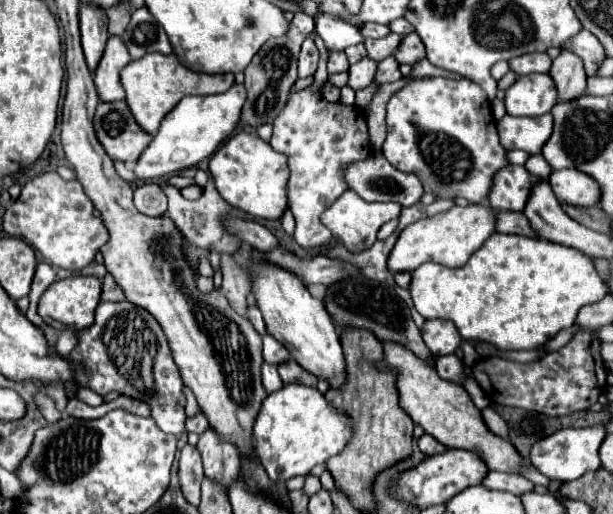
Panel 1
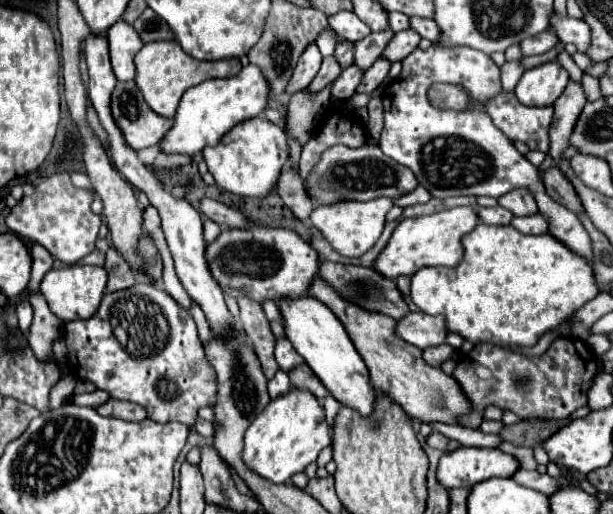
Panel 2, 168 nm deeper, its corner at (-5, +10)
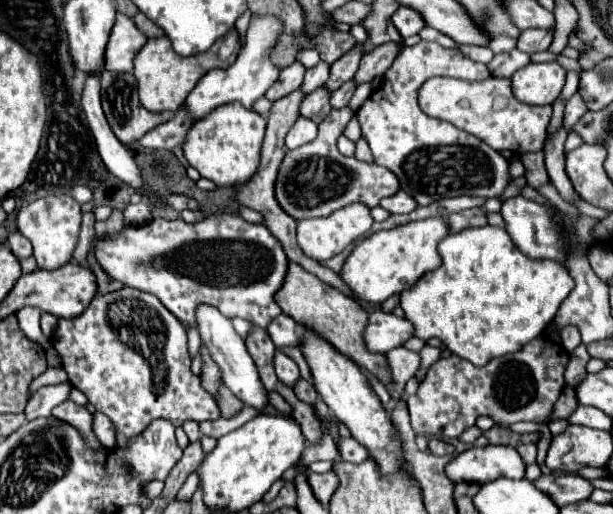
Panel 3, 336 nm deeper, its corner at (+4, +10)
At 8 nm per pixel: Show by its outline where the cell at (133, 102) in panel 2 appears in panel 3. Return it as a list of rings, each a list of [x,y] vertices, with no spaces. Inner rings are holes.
[[[108,70],[102,72],[100,76],[102,80],[102,108],[104,108],[104,114],[106,114],[106,120],[112,128],[112,132],[116,134],[116,138],[122,142],[122,144],[130,144],[130,142],[136,142],[140,140],[146,132],[150,132],[152,128],[168,122],[174,112],[148,112],[140,100],[138,100],[138,82],[134,78],[132,72],[120,72],[120,74],[112,74]]]

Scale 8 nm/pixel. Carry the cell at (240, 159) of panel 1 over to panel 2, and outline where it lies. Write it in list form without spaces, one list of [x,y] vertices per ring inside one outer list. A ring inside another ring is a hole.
[[[257,116],[255,120],[245,120],[231,128],[217,146],[205,148],[203,156],[215,184],[223,190],[241,198],[267,198],[275,190],[279,174],[289,158],[289,144],[287,134],[277,124]]]

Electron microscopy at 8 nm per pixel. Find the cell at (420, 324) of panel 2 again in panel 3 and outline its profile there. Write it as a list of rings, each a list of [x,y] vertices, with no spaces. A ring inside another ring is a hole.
[[[374,310],[368,316],[368,324],[364,330],[364,344],[368,352],[386,354],[390,348],[402,346],[408,338],[412,338],[412,324],[406,318],[398,318],[394,314]]]

